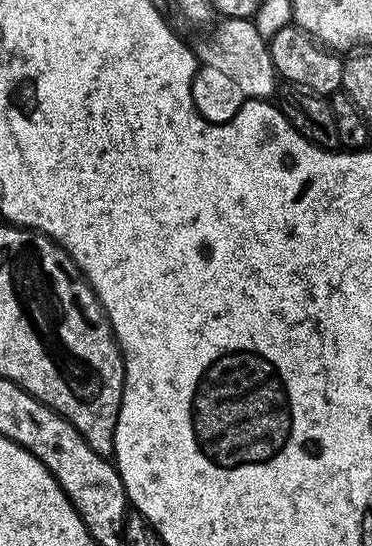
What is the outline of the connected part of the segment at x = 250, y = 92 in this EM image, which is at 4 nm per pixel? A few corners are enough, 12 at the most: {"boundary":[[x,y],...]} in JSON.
{"boundary":[[223,18],[192,50],[247,98],[278,88],[269,44],[251,19]]}

